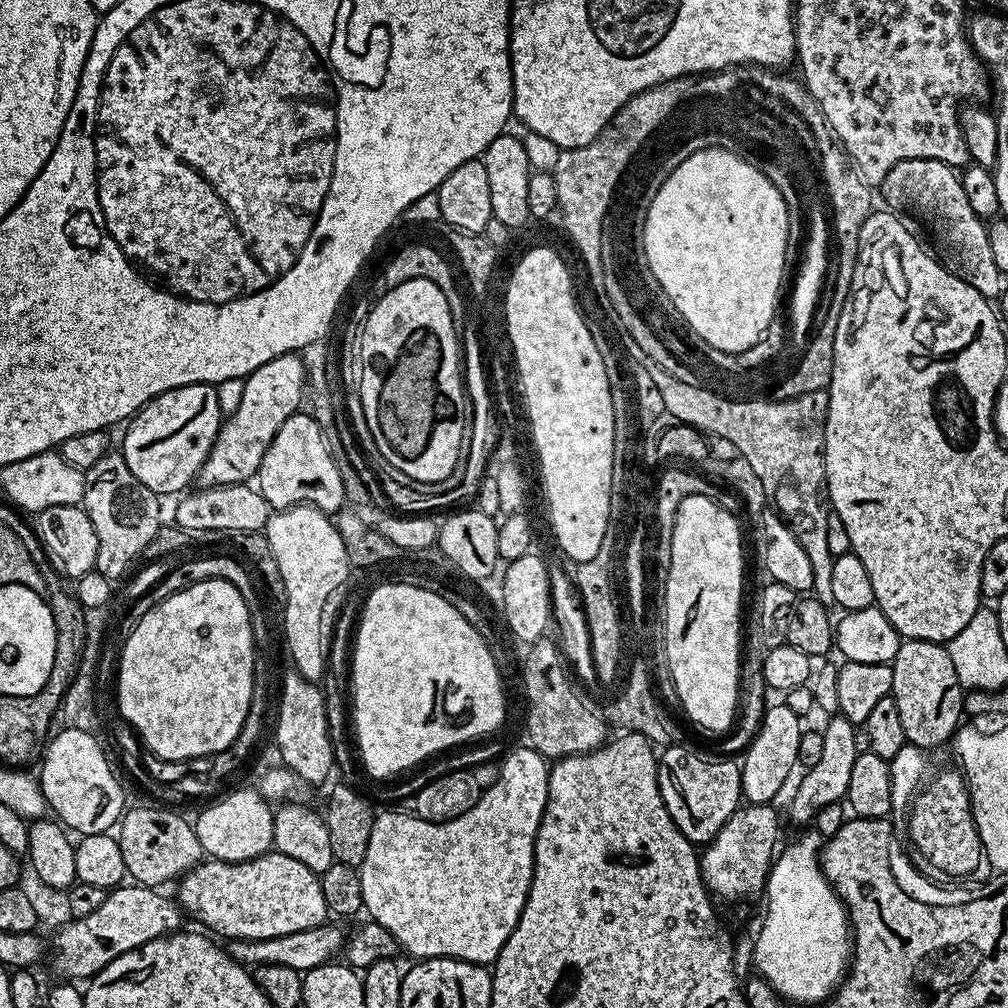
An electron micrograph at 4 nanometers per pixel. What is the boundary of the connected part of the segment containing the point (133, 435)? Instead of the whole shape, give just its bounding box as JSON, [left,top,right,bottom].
[122,384,222,494]

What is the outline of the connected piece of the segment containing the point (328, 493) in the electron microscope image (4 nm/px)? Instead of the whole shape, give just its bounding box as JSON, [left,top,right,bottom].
[259,410,346,514]

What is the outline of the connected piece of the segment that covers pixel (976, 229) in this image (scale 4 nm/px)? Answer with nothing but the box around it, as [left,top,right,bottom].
[878,159,1003,302]

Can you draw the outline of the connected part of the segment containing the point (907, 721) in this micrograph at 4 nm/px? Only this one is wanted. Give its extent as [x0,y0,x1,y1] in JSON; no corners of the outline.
[891,640,966,750]

